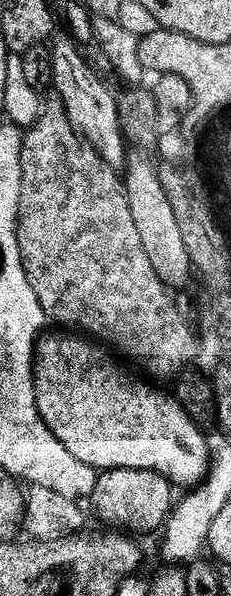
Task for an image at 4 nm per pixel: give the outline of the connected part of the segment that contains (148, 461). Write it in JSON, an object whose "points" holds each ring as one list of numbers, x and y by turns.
{"points":[[49,337,36,344,33,380,38,412,72,456,98,472,153,470,177,488,196,487,206,477,211,449,201,435,202,427,190,420,176,397,168,398,136,382,104,354,100,345,84,337]]}

